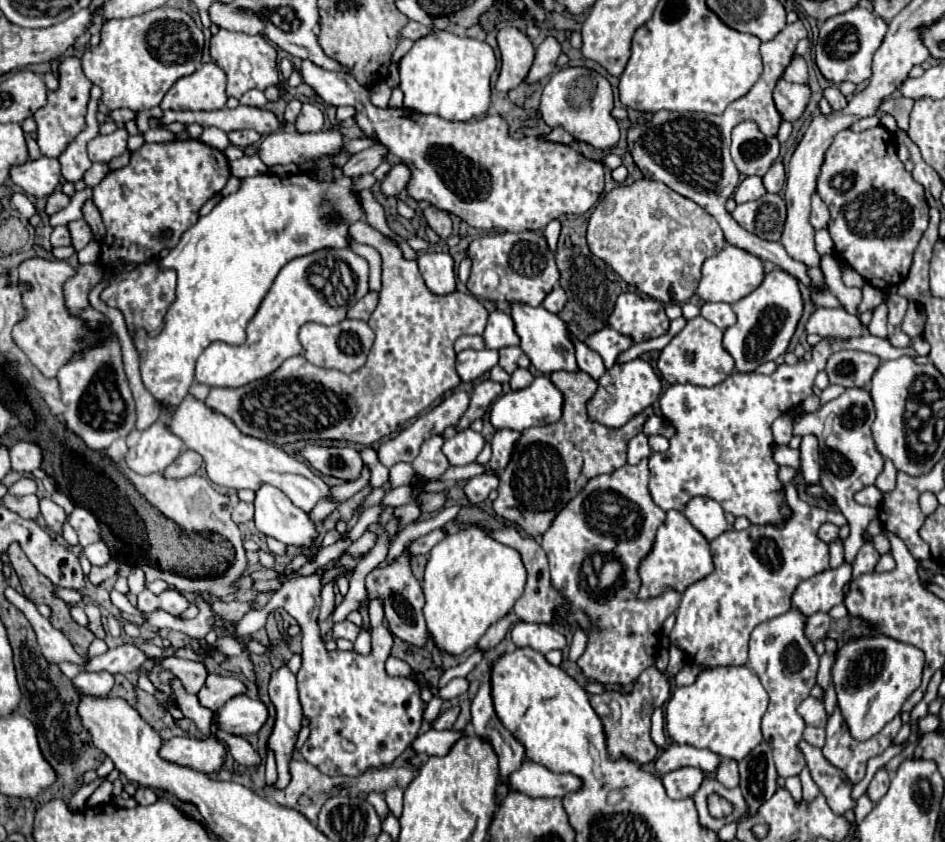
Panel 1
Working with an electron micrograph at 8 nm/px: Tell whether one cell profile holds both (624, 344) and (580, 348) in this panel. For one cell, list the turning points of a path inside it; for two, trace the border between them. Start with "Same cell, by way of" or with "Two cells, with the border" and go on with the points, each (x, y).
Two cells, with the border (586, 343), (586, 345), (589, 346), (590, 349), (595, 350), (595, 352), (598, 352), (601, 355), (601, 358), (603, 358), (605, 366), (608, 369)

